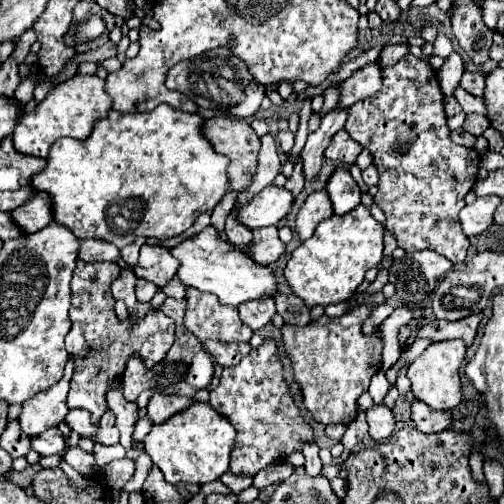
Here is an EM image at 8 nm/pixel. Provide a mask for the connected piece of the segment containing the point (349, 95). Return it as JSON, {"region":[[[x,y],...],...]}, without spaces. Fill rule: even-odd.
{"region":[[[366,64],[356,70],[340,90],[340,106],[352,106],[358,100],[374,96],[382,88],[382,76],[378,64]]]}

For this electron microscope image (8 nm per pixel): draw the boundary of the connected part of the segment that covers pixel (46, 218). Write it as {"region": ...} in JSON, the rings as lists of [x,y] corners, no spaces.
{"region":[[[38,192],[28,204],[18,206],[16,210],[10,212],[12,220],[16,220],[16,224],[26,232],[38,232],[42,228],[46,228],[54,216],[52,216],[52,200],[46,192]]]}

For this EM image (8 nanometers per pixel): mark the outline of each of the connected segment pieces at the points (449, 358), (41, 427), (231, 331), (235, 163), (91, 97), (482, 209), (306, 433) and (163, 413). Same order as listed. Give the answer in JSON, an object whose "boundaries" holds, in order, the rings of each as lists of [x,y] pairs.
{"boundaries":[[[[444,340],[432,342],[412,364],[408,364],[406,376],[412,382],[412,392],[418,400],[426,402],[434,410],[452,410],[462,400],[462,382],[460,382],[460,364],[466,354],[464,340]]],[[[70,357],[69,361],[65,366],[64,377],[60,380],[60,384],[54,384],[52,388],[24,402],[18,420],[20,420],[22,430],[28,436],[40,436],[42,432],[58,426],[66,418],[68,414],[66,394],[68,394],[70,380],[74,373],[73,358]]],[[[188,288],[188,308],[184,314],[184,326],[200,340],[218,342],[248,342],[252,328],[246,328],[236,308],[228,308],[206,292]]],[[[210,118],[206,120],[206,134],[214,150],[230,158],[230,188],[242,192],[258,164],[260,140],[256,132],[242,118]]],[[[96,74],[72,76],[66,82],[58,84],[32,112],[22,116],[22,120],[16,124],[16,130],[12,134],[14,148],[22,154],[46,158],[50,146],[62,136],[70,136],[78,140],[88,138],[92,132],[92,124],[108,116],[110,110],[112,110],[112,98],[104,90],[104,80],[100,80]]],[[[484,196],[484,198],[476,198],[476,202],[466,204],[460,210],[460,224],[462,230],[468,238],[472,236],[480,236],[494,220],[494,210],[498,208],[500,198],[498,196]]],[[[266,338],[266,342],[240,360],[240,364],[224,368],[218,388],[210,392],[212,408],[226,416],[238,432],[230,454],[232,474],[256,476],[256,472],[268,464],[280,462],[288,454],[300,450],[300,440],[312,440],[312,426],[304,422],[298,406],[288,394],[280,356],[276,354],[276,344],[270,340],[272,338]]],[[[154,394],[146,406],[148,410],[148,418],[152,420],[152,424],[160,424],[166,422],[170,416],[174,416],[176,412],[182,412],[184,408],[188,408],[194,400],[192,398],[182,398],[182,396],[166,396],[166,394]]]]}

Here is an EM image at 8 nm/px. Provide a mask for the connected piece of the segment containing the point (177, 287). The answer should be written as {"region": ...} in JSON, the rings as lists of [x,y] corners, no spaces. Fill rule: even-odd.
{"region":[[[174,276],[170,282],[168,282],[168,286],[164,286],[162,288],[168,296],[172,296],[172,298],[184,298],[186,296],[186,286],[178,280],[178,276]]]}

